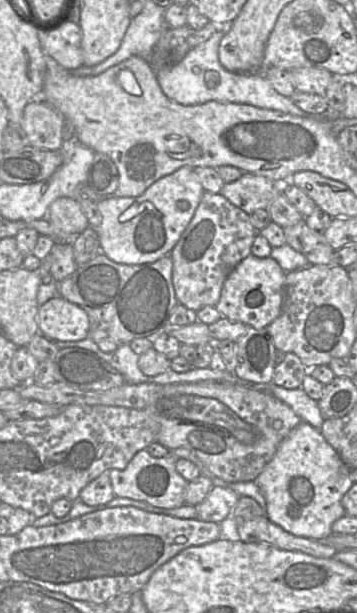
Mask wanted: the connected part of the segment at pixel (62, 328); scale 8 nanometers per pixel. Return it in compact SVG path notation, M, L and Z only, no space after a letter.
M55 296L39 306L39 333L50 340L77 341L89 336L88 315L80 306Z

